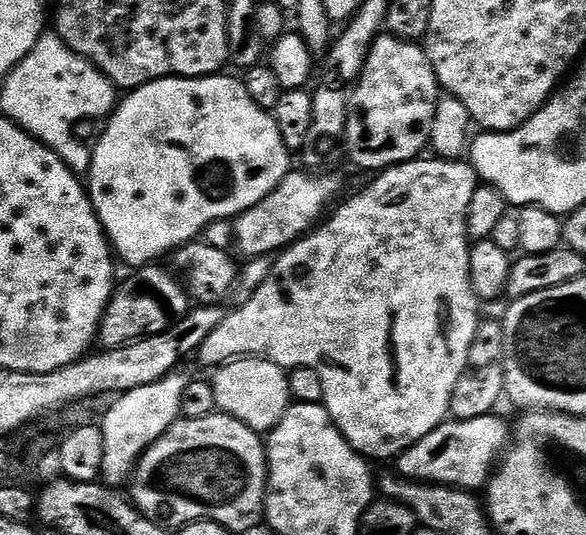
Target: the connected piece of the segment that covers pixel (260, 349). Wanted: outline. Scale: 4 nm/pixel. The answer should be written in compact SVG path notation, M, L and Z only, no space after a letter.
M466 159L457 161L422 160L406 161L402 165L393 165L390 169L381 170L375 176L378 178L367 189L360 190L355 197L348 198L346 202L343 200L317 228L281 250L270 266L268 279L264 279L262 286L247 301L234 307L238 309L231 308L227 312L220 327L216 327L216 331L212 331L212 335L208 335L208 339L204 339L204 343L196 354L196 361L199 361L207 371L213 371L219 365L227 364L231 359L239 357L264 357L272 363L281 365L287 371L300 367L308 367L312 371L316 371L316 375L320 375L320 379L324 383L322 404L330 412L330 418L334 420L346 442L367 459L373 459L373 457L397 458L398 454L415 445L420 439L424 439L424 435L428 435L437 425L447 420L452 391L456 391L456 383L460 379L460 375L470 364L468 351L472 347L472 339L476 335L476 327L480 320L480 314L478 314L480 302L472 291L472 283L470 282L472 245L466 235L468 202L472 200L472 191L476 191L476 187L480 184L479 175L474 170L474 166Z

